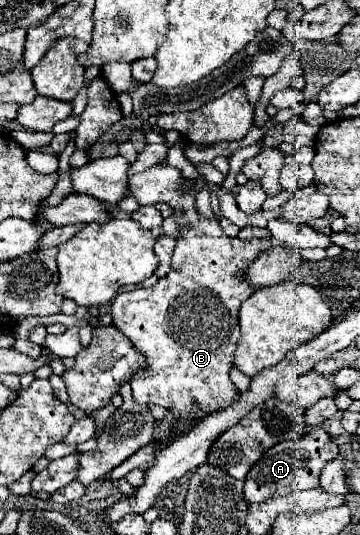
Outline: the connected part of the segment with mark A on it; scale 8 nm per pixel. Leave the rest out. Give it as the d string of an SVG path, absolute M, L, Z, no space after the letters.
M315 427L311 433L303 435L297 441L281 441L269 451L263 453L263 457L251 467L251 471L245 477L245 487L243 495L247 503L261 503L271 497L279 495L289 495L293 491L307 491L319 487L319 475L323 467L333 461L339 455L337 445L333 439L321 429Z

